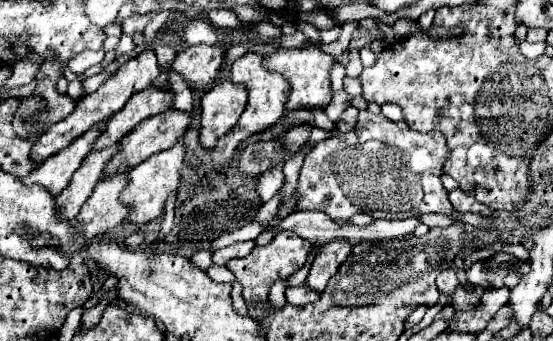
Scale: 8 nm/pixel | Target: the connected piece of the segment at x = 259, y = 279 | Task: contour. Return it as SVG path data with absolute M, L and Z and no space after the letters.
M280 232L272 244L268 246L256 246L248 256L244 258L232 258L226 262L226 268L230 272L234 272L236 280L242 284L242 296L246 302L256 302L256 300L266 300L270 286L278 280L278 278L286 278L290 274L294 274L296 270L300 270L310 254L312 244L304 238L300 238L294 232Z

